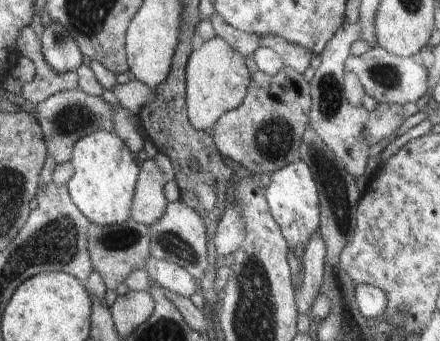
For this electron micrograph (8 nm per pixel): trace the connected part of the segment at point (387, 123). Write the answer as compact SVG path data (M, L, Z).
M389 102L378 103L376 110L369 112L365 131L367 141L373 144L396 134L406 118L403 113L403 105Z

